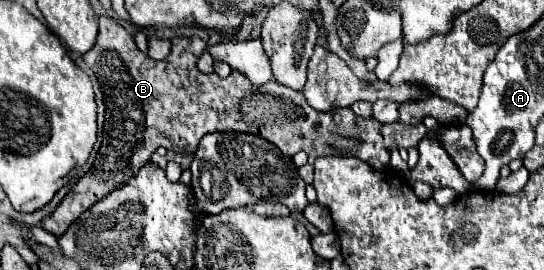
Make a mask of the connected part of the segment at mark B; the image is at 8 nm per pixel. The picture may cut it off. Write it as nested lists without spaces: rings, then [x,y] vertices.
[[[102,16],[98,20],[98,38],[92,50],[84,54],[84,62],[94,70],[100,90],[104,94],[104,104],[106,104],[104,140],[96,156],[94,168],[88,170],[88,174],[84,174],[84,178],[60,202],[54,214],[42,222],[42,226],[48,232],[56,236],[64,234],[66,228],[82,212],[86,212],[94,202],[98,202],[98,198],[104,198],[106,194],[110,194],[110,190],[116,190],[118,186],[124,186],[128,178],[132,178],[146,162],[150,162],[150,156],[156,152],[158,146],[164,146],[166,150],[172,150],[178,154],[194,154],[194,150],[198,148],[198,142],[208,132],[252,132],[252,134],[266,138],[268,142],[274,142],[274,146],[278,146],[288,158],[292,158],[300,150],[304,150],[308,156],[314,156],[314,158],[354,156],[370,164],[374,170],[390,168],[392,148],[412,148],[412,146],[418,146],[418,142],[428,136],[424,124],[416,124],[416,126],[406,126],[400,122],[382,124],[376,118],[356,116],[352,108],[338,108],[334,112],[318,112],[306,102],[306,98],[302,98],[302,92],[290,90],[288,86],[282,86],[278,82],[266,82],[262,86],[254,86],[238,70],[232,70],[228,78],[220,78],[216,74],[204,74],[196,68],[196,62],[204,50],[206,50],[206,44],[200,38],[172,38],[172,50],[168,58],[156,62],[138,50],[132,34],[128,34],[116,20],[108,16]]]

